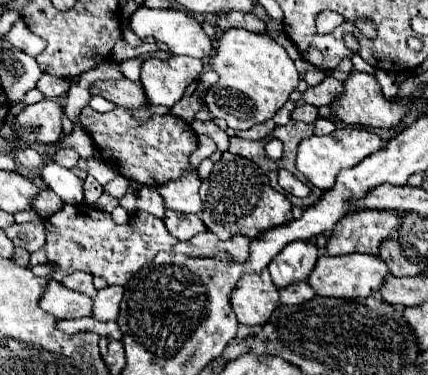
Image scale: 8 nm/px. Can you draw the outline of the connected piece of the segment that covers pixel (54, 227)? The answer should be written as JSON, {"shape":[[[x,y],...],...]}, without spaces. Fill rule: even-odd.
{"shape":[[[88,203],[64,205],[58,213],[46,219],[46,245],[30,255],[30,265],[50,265],[52,279],[62,281],[62,277],[74,271],[86,271],[96,277],[104,277],[108,285],[126,285],[128,279],[150,263],[156,253],[184,253],[188,257],[214,257],[218,253],[218,237],[212,231],[194,235],[190,241],[174,239],[164,221],[146,211],[136,211],[130,215],[126,225],[116,225],[110,213],[104,213]]]}

